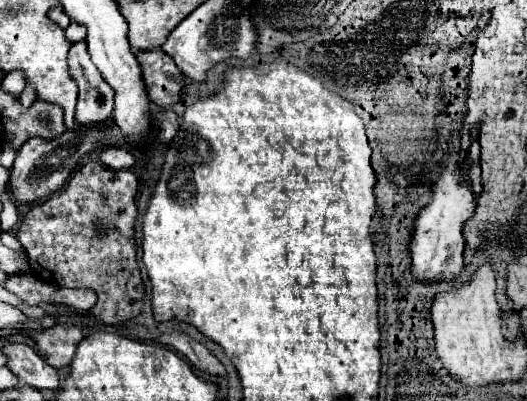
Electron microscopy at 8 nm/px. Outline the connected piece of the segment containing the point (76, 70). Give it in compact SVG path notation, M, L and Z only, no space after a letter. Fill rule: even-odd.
M85 41L75 43L69 49L69 73L79 89L77 123L105 123L113 119L113 89L103 79L101 71L93 65Z

